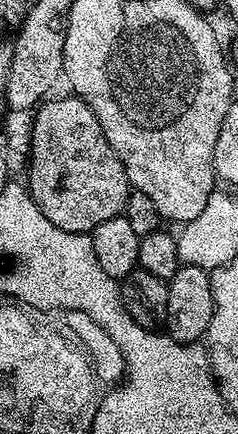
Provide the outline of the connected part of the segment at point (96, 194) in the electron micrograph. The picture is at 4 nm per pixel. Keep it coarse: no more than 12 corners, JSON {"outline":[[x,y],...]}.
{"outline":[[44,100],[26,188],[52,229],[90,235],[129,186],[97,115]]}

